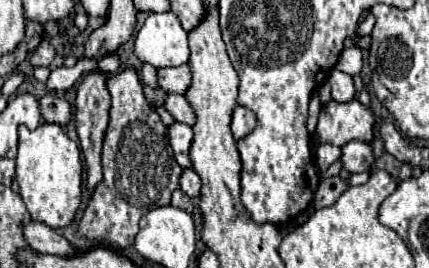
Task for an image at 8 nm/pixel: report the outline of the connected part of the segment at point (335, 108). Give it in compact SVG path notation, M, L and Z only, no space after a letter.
M331 100L319 112L317 136L319 142L329 142L335 146L343 146L351 140L371 142L373 126L375 126L373 110L363 106L359 100L351 100L345 104Z

